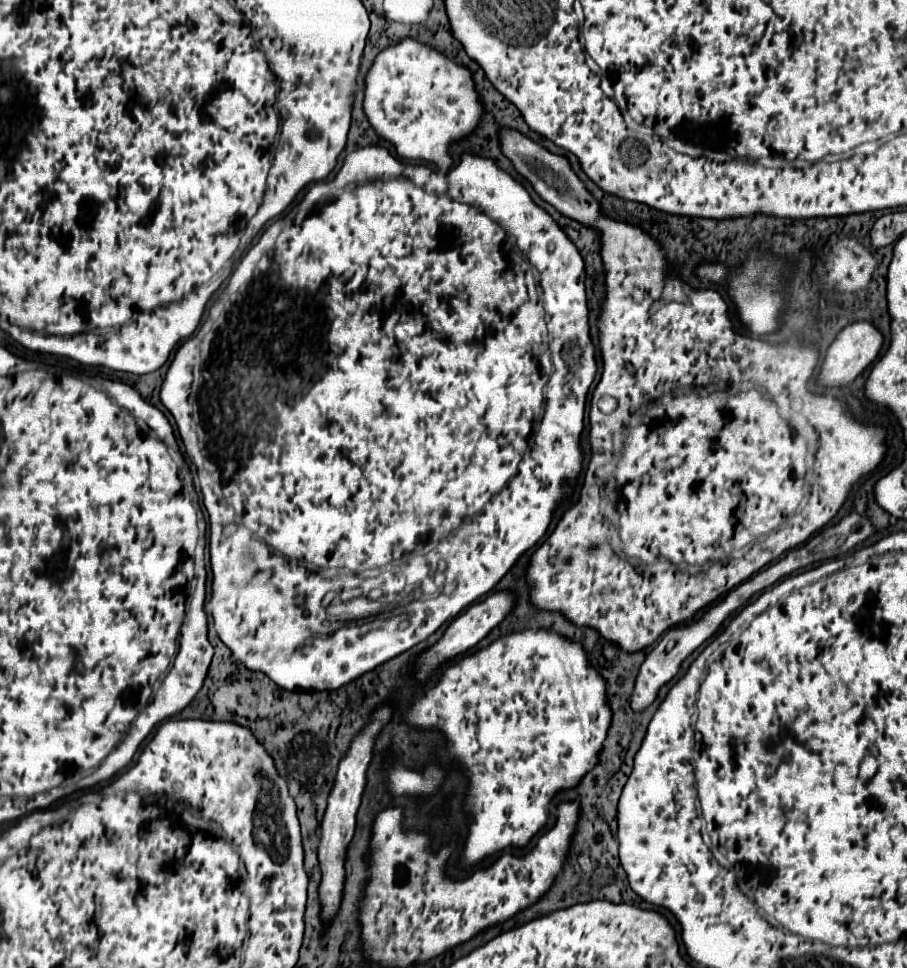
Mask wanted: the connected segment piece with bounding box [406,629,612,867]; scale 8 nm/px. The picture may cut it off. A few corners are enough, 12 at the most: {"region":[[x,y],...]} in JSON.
{"region":[[506,635],[406,719],[448,735],[462,867],[524,847],[610,727],[584,649]]}

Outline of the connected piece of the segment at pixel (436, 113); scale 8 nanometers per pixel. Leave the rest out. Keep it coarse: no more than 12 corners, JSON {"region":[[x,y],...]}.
{"region":[[404,37],[364,113],[400,157],[452,167],[482,121],[470,71]]}

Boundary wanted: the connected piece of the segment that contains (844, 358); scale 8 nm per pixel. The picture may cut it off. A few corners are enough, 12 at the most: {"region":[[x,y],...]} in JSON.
{"region":[[854,321],[830,345],[818,381],[854,381],[880,353],[884,333]]}

